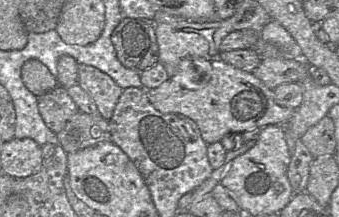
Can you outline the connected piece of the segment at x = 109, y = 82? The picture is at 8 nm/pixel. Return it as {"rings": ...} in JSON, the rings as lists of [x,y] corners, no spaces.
{"rings":[[[78,64],[78,84],[94,101],[99,114],[109,121],[123,89],[109,75],[85,64]]]}

